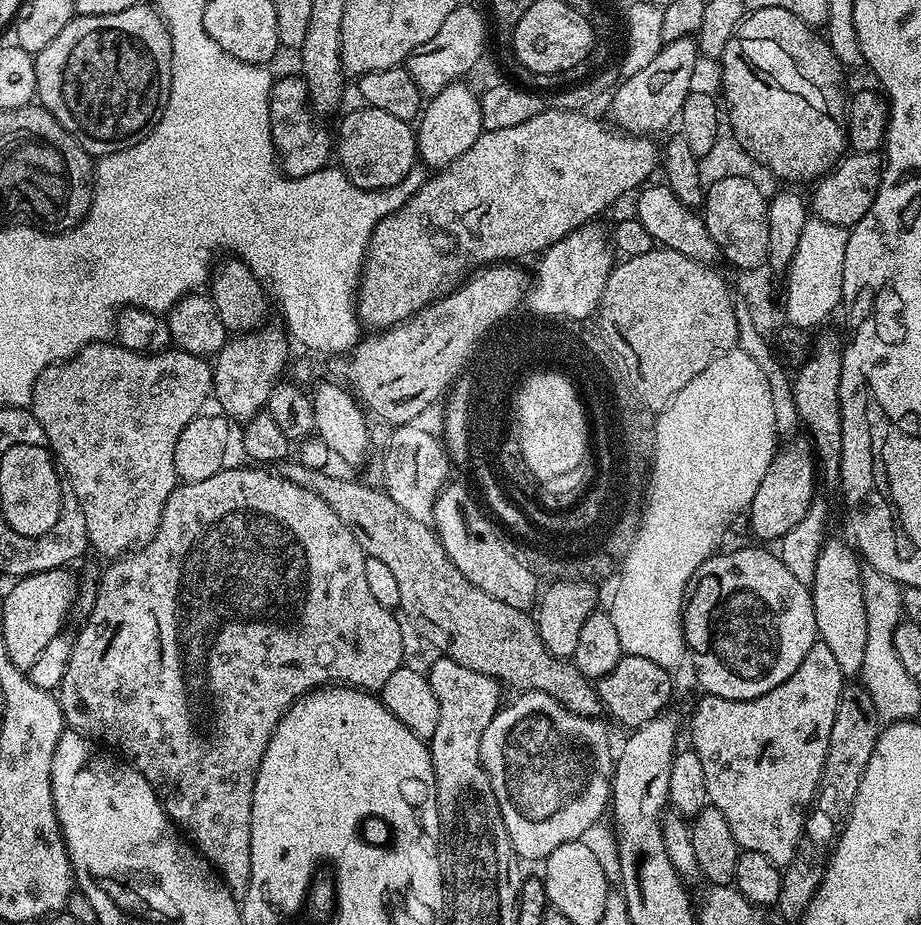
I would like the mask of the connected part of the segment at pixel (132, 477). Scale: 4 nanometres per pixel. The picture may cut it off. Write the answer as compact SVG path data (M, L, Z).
M118 342L108 343L88 344L77 356L71 356L69 360L62 360L59 364L52 364L49 368L44 368L40 377L34 382L30 411L42 426L42 430L52 447L52 452L56 456L56 462L60 466L61 472L64 473L64 479L70 482L70 486L78 498L82 518L86 518L86 534L91 551L93 553L96 551L100 556L108 556L107 558L119 558L127 556L150 543L158 530L162 510L166 506L166 498L170 498L170 494L175 490L178 483L174 470L174 446L178 446L178 434L182 434L182 430L186 430L188 423L205 411L204 403L210 400L213 395L213 365L205 357L195 356L189 352L165 350L145 354L124 348Z

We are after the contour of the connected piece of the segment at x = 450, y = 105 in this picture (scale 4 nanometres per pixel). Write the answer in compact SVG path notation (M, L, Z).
M457 82L446 86L446 90L431 97L423 105L414 131L419 159L429 169L432 167L432 170L439 170L462 158L462 154L466 154L466 150L470 150L470 146L478 142L480 133L484 131L480 97L475 91L472 93L466 85L467 83Z

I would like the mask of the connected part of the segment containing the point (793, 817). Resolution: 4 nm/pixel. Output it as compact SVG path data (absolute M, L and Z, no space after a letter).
M826 645L810 646L802 666L774 690L749 700L731 700L701 695L692 712L691 751L698 754L706 770L706 790L711 807L722 810L737 844L746 852L761 852L770 862L786 865L794 858L798 842L805 835L804 811L815 801L823 762L830 741L830 730L838 710L842 677L838 662Z

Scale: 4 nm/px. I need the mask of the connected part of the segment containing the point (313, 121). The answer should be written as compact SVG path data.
M299 74L273 79L270 90L270 134L285 176L302 178L322 170L334 156L334 136L327 123L314 115L308 102L308 88Z

